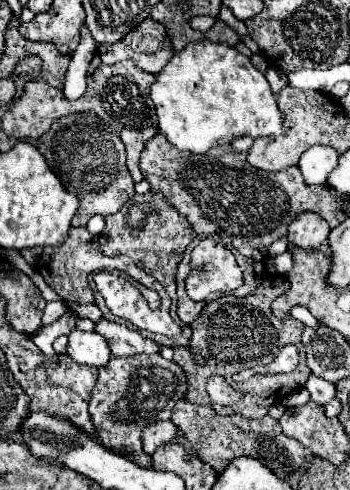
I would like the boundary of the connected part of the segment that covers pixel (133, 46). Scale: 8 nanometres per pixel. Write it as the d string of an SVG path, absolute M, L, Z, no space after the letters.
M145 18L135 30L131 30L121 42L105 46L105 52L97 52L103 64L115 64L123 60L135 60L139 68L159 74L161 68L173 58L173 46L165 26Z

